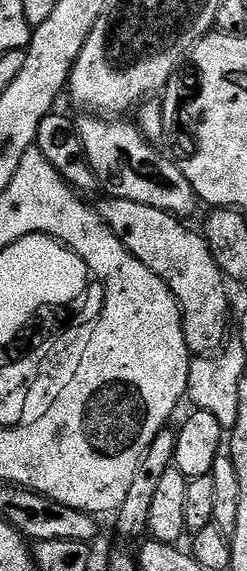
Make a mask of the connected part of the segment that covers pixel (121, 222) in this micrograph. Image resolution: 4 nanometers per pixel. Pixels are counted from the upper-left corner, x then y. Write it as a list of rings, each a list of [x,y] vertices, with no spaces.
[[[104,198],[104,201],[98,204],[98,211],[100,217],[111,226],[116,237],[126,246],[126,250],[130,250],[130,254],[134,254],[134,258],[138,258],[142,266],[154,270],[154,274],[158,274],[158,278],[162,278],[162,282],[166,282],[166,286],[174,294],[174,298],[180,304],[180,321],[184,324],[184,337],[189,353],[215,353],[225,343],[224,335],[228,332],[229,285],[224,273],[220,271],[218,262],[214,262],[214,254],[210,254],[208,241],[197,229],[195,232],[194,229],[187,228],[184,225],[187,223],[181,217],[171,216],[166,210],[158,210],[142,202]]]

